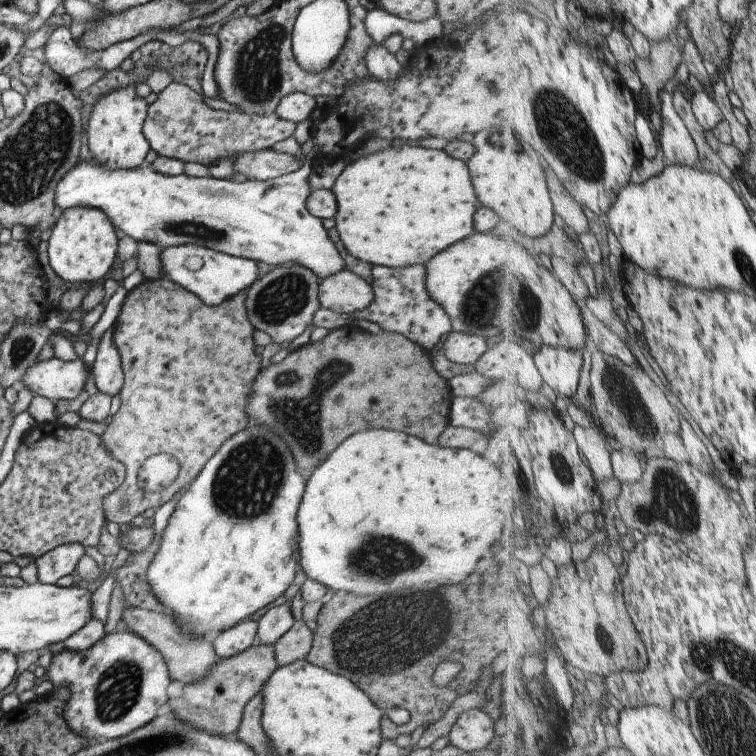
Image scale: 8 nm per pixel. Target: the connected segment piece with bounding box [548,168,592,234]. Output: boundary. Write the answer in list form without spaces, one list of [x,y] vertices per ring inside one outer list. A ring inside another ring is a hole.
[[[548,168],[548,183],[556,214],[578,234],[592,231],[582,204],[570,194],[564,182],[552,168]]]

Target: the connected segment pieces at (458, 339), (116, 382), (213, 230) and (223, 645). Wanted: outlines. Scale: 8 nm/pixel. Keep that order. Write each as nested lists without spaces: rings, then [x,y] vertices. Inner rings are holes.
[[[451,330],[443,346],[442,354],[451,362],[470,366],[474,365],[476,360],[484,355],[484,352],[487,352],[490,343],[491,340],[487,340],[480,334]]]
[[[110,327],[104,332],[99,343],[98,356],[91,368],[98,391],[112,397],[121,392],[124,383],[120,352],[114,344],[114,331]]]
[[[92,158],[91,161],[78,160],[76,166],[60,178],[54,194],[54,206],[58,206],[62,211],[78,206],[102,210],[110,218],[114,228],[121,230],[136,242],[148,242],[160,249],[198,244],[210,250],[254,260],[262,267],[295,263],[312,270],[318,279],[328,278],[345,270],[346,262],[340,256],[335,246],[336,242],[330,240],[322,220],[312,216],[305,206],[306,198],[311,194],[308,185],[311,172],[311,168],[304,164],[295,172],[274,180],[234,181],[211,177],[194,178],[186,174],[166,176],[144,166],[106,170]]]
[[[249,619],[215,634],[212,638],[212,645],[217,658],[219,660],[232,658],[255,645],[256,630],[258,630],[258,622]]]

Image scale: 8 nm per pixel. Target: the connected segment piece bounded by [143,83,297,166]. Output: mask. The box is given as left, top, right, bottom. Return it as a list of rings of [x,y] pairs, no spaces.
[[[172,83],[158,95],[156,102],[149,105],[143,134],[158,156],[210,166],[222,156],[226,158],[236,152],[271,148],[295,133],[296,122],[284,120],[275,114],[252,116],[214,110],[204,102],[204,97],[184,84]]]

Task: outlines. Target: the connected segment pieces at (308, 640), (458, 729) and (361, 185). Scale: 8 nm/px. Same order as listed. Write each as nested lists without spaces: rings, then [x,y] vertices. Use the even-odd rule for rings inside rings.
[[[298,620],[274,646],[276,662],[279,666],[288,665],[301,659],[307,659],[312,649],[314,632],[308,628],[307,622]]]
[[[472,709],[460,714],[447,735],[450,743],[464,751],[478,751],[491,746],[496,736],[494,712]]]
[[[390,146],[374,154],[362,156],[346,168],[331,189],[337,201],[336,230],[342,246],[356,260],[384,268],[406,268],[426,264],[436,252],[442,252],[452,242],[472,236],[474,212],[480,206],[470,182],[468,166],[462,160],[448,158],[443,150],[422,146]]]

